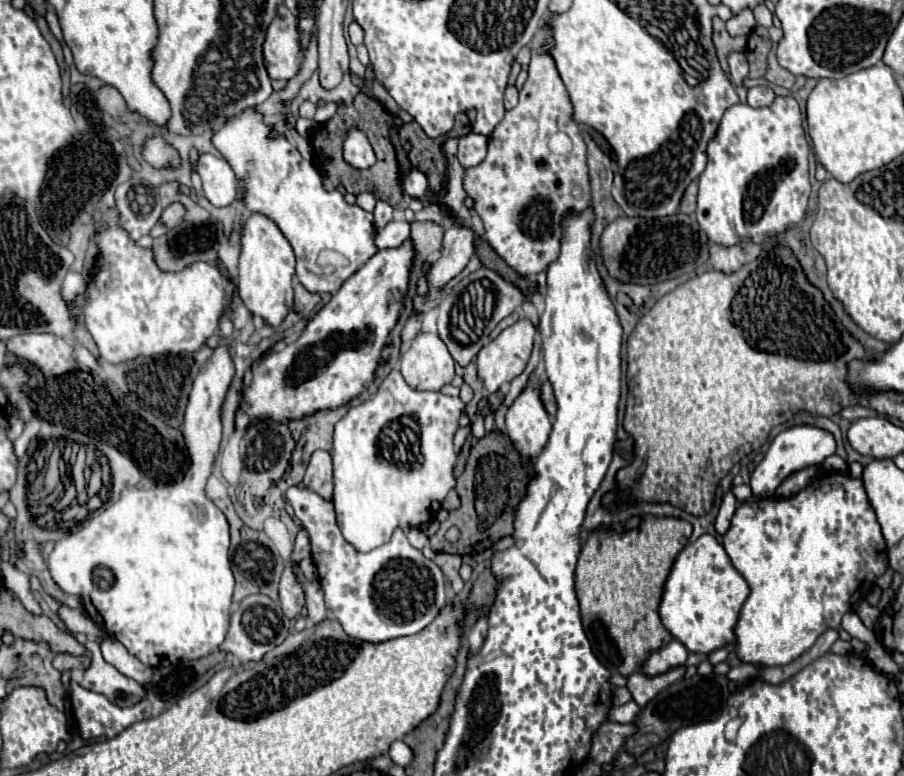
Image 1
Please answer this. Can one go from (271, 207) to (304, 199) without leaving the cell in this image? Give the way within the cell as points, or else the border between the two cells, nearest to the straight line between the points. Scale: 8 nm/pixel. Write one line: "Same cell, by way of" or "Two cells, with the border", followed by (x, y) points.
Same cell, by way of (287, 196)

